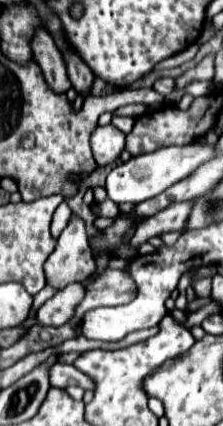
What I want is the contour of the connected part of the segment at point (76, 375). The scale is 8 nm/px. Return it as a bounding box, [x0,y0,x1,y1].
[51,363,93,391]

